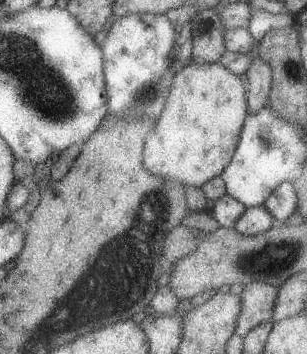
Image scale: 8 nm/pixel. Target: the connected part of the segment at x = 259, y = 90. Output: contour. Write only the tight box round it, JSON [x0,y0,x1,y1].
[246,53,273,114]

